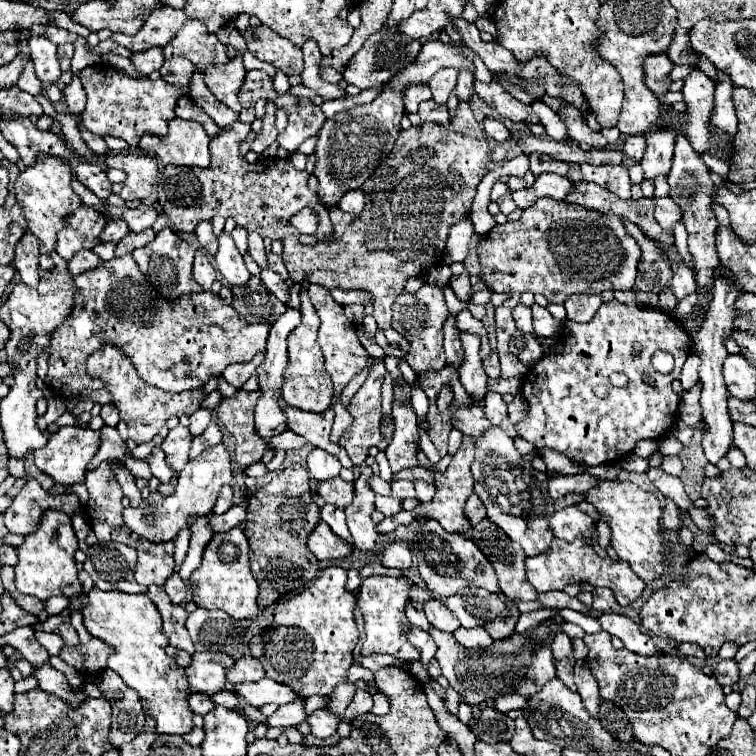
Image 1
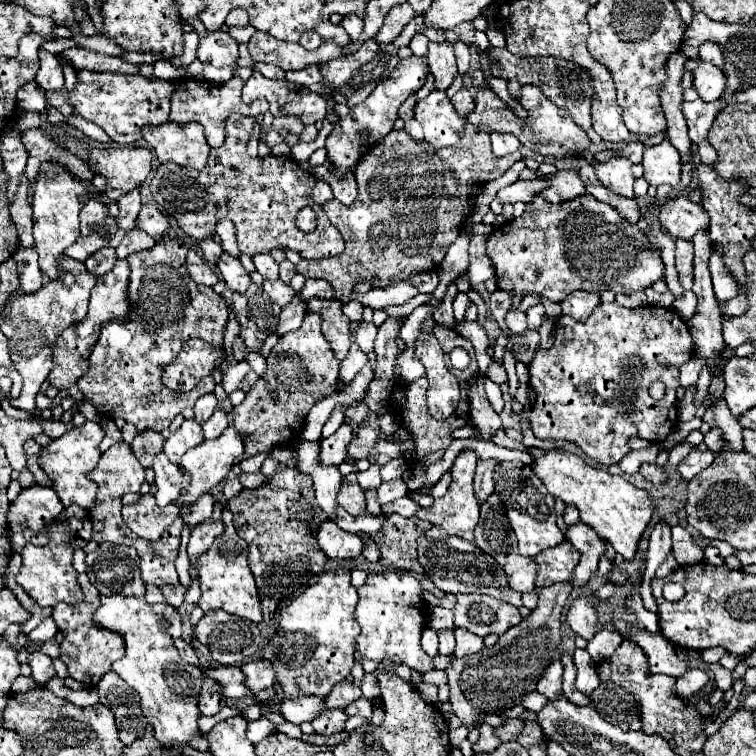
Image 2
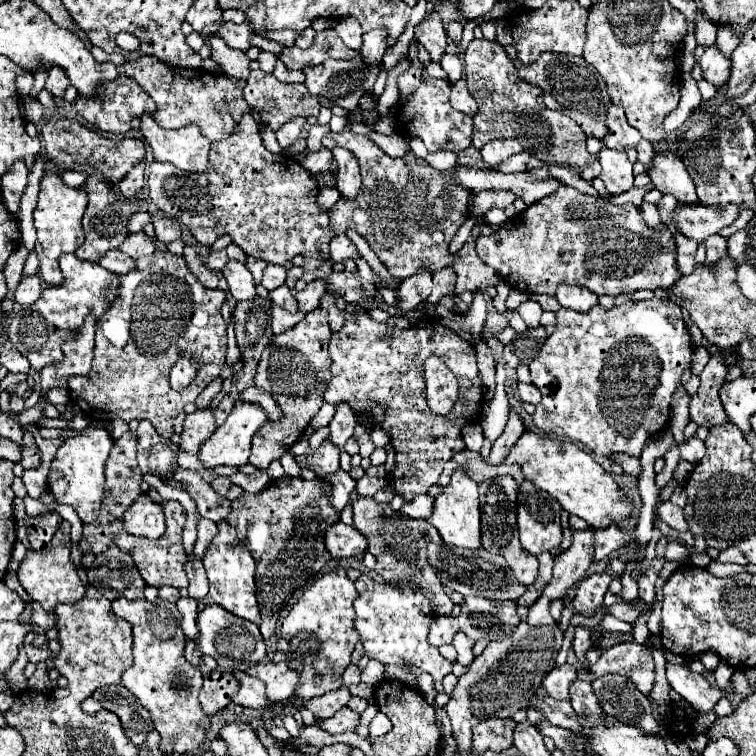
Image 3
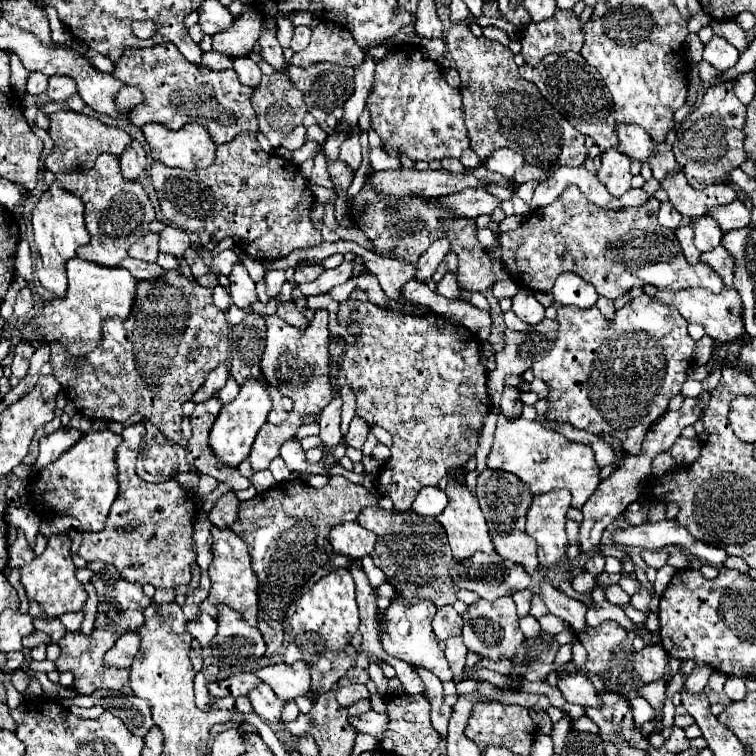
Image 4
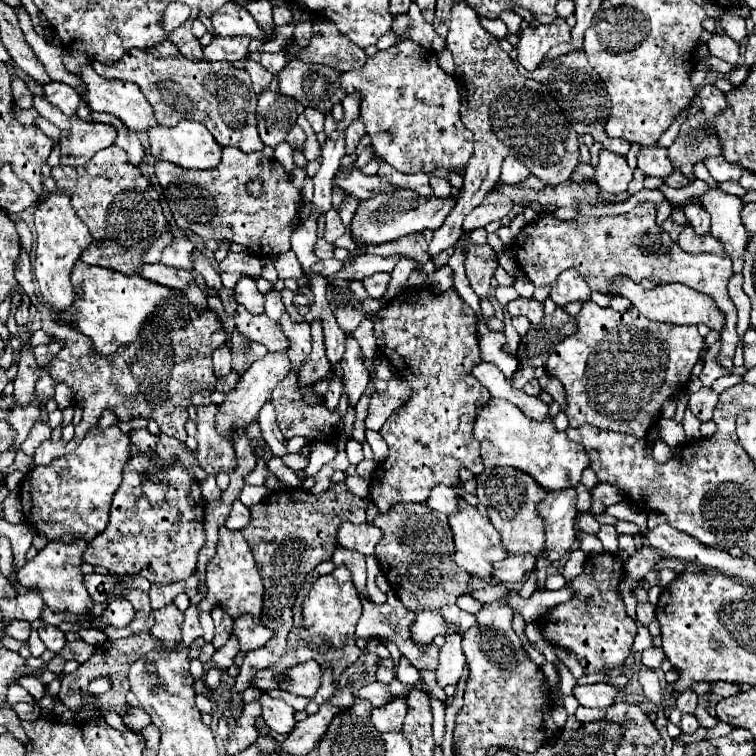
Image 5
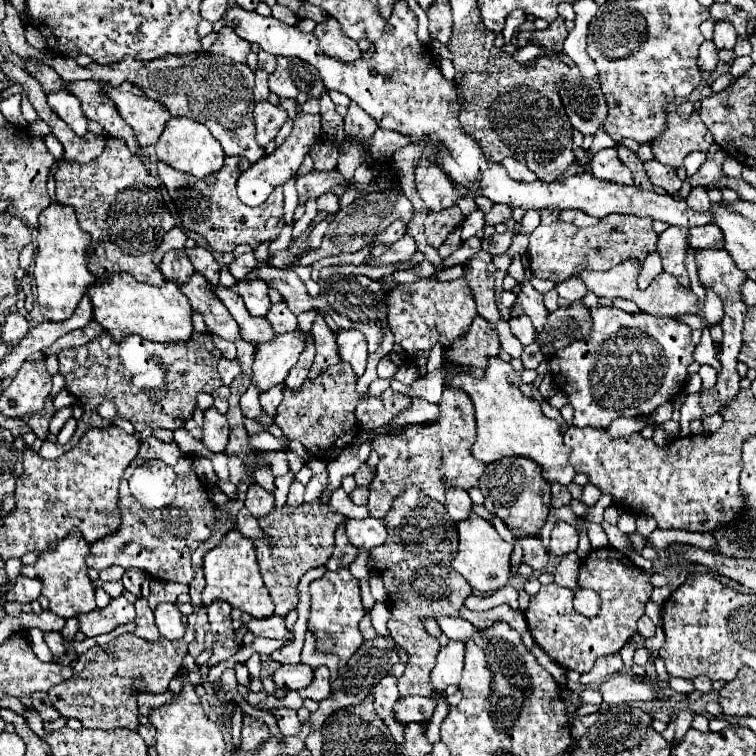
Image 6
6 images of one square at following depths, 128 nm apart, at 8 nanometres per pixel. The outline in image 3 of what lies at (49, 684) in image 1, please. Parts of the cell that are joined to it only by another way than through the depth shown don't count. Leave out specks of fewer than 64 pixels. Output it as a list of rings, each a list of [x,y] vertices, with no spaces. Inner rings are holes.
[[[26,644],[24,650],[26,650],[30,662],[40,662],[40,660],[46,660],[50,656],[50,650],[42,650],[42,648],[34,646],[34,644]]]

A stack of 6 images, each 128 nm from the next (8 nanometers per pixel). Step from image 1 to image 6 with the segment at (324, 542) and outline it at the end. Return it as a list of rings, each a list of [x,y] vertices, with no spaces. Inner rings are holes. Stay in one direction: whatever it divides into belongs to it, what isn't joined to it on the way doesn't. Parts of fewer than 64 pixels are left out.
[[[362,518],[362,520],[348,520],[346,524],[346,534],[350,538],[350,542],[356,548],[374,548],[386,542],[386,526],[384,520],[376,520],[376,518]]]

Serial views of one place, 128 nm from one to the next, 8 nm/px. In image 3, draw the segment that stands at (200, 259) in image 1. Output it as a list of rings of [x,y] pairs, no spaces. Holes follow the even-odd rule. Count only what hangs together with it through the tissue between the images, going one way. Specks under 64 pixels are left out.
[[[190,246],[184,248],[184,260],[186,260],[190,272],[202,282],[202,286],[206,286],[206,288],[218,288],[218,276],[208,266],[202,264],[200,256]]]

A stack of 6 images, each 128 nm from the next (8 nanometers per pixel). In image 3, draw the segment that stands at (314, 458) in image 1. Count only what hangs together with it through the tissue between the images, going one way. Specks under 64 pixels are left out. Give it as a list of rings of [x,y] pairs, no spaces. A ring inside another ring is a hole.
[[[340,402],[336,408],[336,414],[330,422],[330,438],[334,444],[338,444],[340,448],[344,448],[346,440],[352,436],[352,430],[356,426],[356,414],[354,410],[348,406],[348,402]]]

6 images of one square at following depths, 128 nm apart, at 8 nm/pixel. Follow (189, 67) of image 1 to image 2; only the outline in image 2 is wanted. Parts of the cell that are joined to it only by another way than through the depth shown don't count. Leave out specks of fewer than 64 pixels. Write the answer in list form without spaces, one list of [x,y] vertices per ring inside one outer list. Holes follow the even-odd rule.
[[[188,32],[184,34],[184,56],[180,56],[180,60],[176,60],[174,66],[182,66],[186,68],[192,60],[196,60],[196,52],[198,52],[198,34],[196,32]]]

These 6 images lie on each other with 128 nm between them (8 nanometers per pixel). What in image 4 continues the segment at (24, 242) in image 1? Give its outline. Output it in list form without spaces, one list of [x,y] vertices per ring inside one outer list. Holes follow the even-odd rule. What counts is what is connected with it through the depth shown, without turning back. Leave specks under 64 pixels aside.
[[[28,288],[20,290],[20,294],[18,294],[18,298],[16,298],[16,306],[14,306],[14,316],[26,316],[32,308],[34,308],[32,292],[30,292]]]

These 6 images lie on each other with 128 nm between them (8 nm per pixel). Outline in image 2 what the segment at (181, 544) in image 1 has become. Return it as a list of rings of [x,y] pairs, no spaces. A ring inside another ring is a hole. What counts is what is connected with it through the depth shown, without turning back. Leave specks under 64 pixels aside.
[[[208,492],[208,494],[204,494],[198,502],[196,502],[196,506],[192,506],[192,514],[190,514],[190,518],[184,518],[184,524],[190,524],[190,526],[196,526],[196,524],[200,524],[202,520],[206,520],[206,518],[210,518],[212,516],[212,510],[214,510],[214,494],[212,492]]]

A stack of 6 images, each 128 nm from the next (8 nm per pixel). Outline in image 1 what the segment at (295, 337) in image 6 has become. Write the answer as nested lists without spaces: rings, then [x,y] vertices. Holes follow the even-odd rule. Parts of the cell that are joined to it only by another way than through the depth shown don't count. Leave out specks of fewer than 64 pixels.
[[[226,444],[210,446],[198,458],[190,460],[184,466],[184,470],[178,474],[176,492],[172,496],[148,496],[146,500],[142,500],[138,508],[124,508],[122,512],[124,524],[138,536],[144,536],[146,540],[152,540],[152,542],[174,540],[178,530],[186,526],[190,516],[202,516],[212,510],[220,488],[230,482],[232,482],[232,466],[230,466],[228,446]]]

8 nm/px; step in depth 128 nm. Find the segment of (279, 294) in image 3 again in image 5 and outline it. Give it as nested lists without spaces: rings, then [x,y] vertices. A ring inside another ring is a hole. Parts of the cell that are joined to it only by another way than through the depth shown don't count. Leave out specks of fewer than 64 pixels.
[[[288,314],[282,316],[280,320],[280,326],[290,342],[288,346],[288,356],[290,356],[290,362],[292,362],[292,372],[298,374],[302,364],[304,364],[304,358],[312,352],[312,346],[310,346],[310,324],[306,322],[296,322],[292,320]]]

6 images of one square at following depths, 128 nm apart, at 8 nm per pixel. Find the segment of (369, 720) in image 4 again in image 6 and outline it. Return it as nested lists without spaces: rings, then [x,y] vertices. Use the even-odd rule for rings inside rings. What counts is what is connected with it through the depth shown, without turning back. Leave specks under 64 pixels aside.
[[[406,696],[400,698],[396,702],[394,714],[396,720],[400,720],[402,724],[410,724],[410,722],[430,722],[434,710],[436,710],[436,698],[422,698],[422,696]]]

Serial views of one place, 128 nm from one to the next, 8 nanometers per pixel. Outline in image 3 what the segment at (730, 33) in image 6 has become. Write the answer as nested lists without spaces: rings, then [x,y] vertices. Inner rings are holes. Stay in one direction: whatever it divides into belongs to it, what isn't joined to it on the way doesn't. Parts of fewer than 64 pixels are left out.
[[[712,44],[710,48],[706,48],[704,56],[700,58],[700,66],[702,66],[704,78],[720,88],[726,84],[726,80],[730,76],[732,60],[728,56],[724,56],[716,44]]]

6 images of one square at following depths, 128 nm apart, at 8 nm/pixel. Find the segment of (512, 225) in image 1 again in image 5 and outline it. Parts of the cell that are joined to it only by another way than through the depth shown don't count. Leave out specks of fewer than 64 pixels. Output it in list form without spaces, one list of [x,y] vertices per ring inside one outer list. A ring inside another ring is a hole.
[[[652,202],[638,204],[628,214],[600,218],[580,216],[574,222],[560,222],[552,216],[540,216],[536,222],[526,224],[514,240],[516,260],[534,286],[552,286],[564,270],[574,268],[592,290],[598,290],[602,294],[608,292],[608,280],[616,274],[626,274],[636,282],[640,282],[642,278],[648,278],[656,284],[680,282],[702,294],[708,294],[710,298],[714,298],[716,306],[726,318],[720,336],[722,350],[716,362],[722,368],[734,368],[732,358],[736,346],[740,344],[740,336],[736,332],[736,306],[728,296],[726,288],[728,280],[734,274],[732,260],[710,252],[684,252],[674,240],[670,240],[670,236],[660,226],[656,226],[654,218],[656,206]]]

